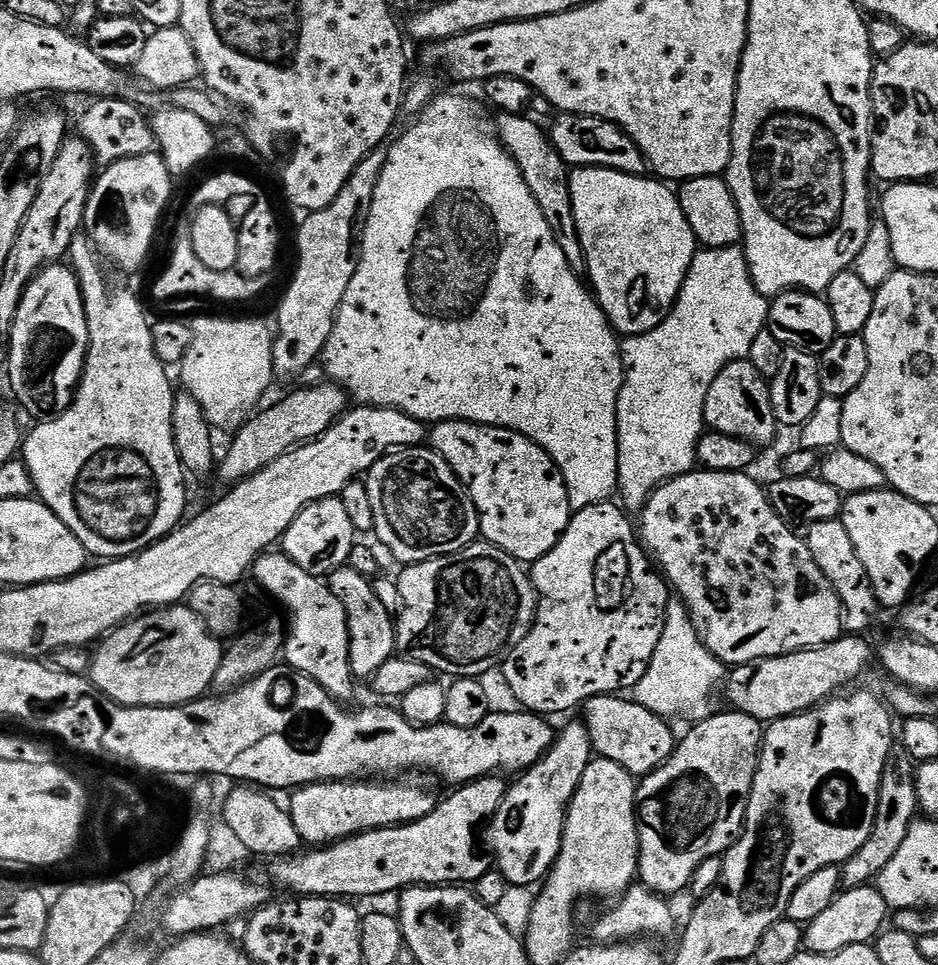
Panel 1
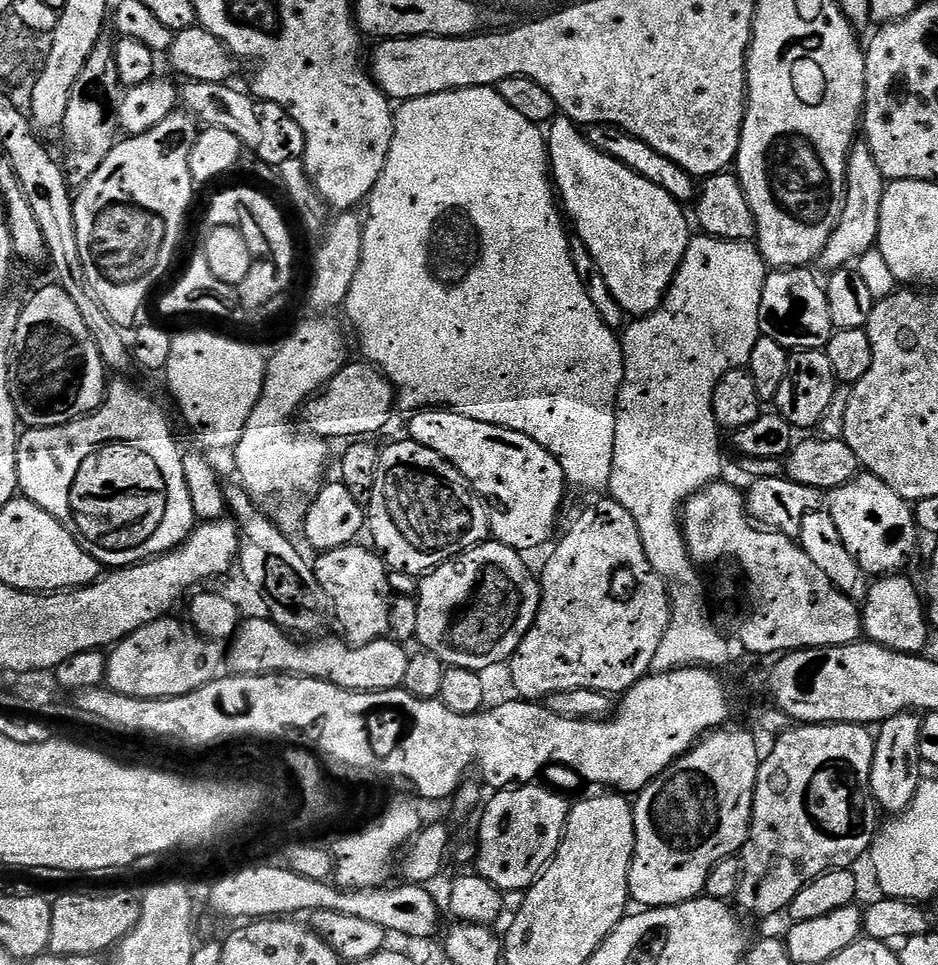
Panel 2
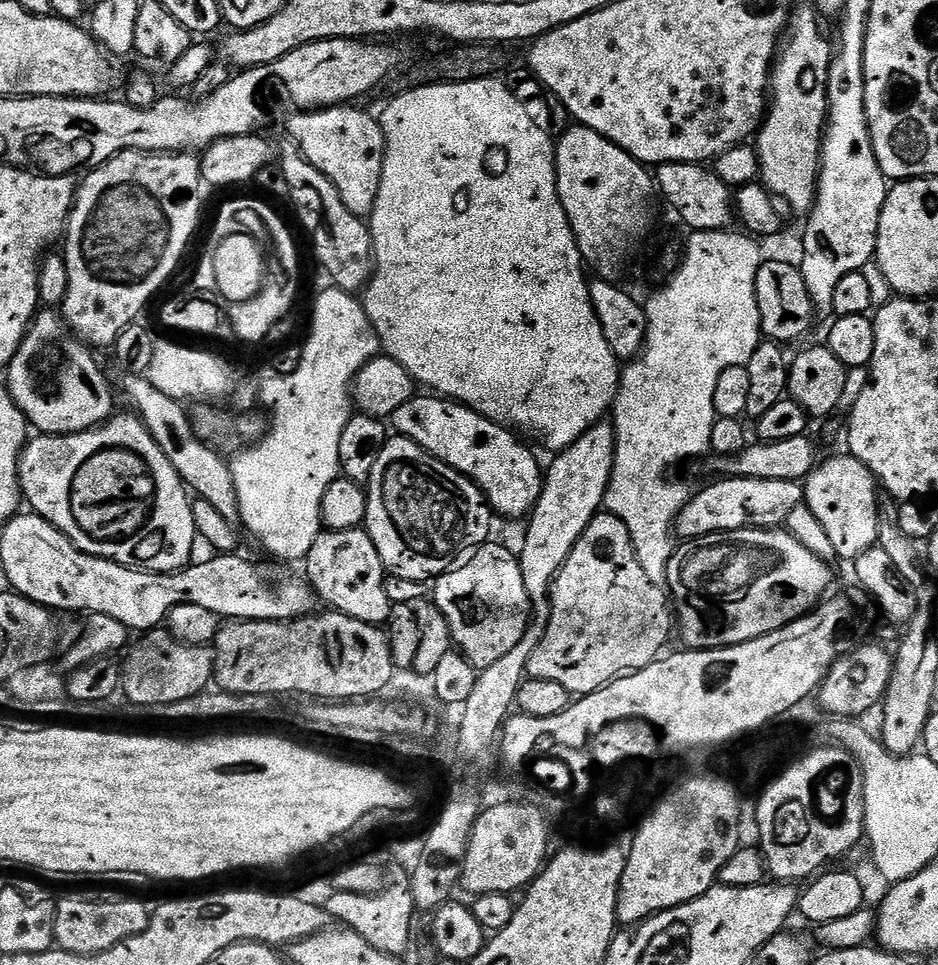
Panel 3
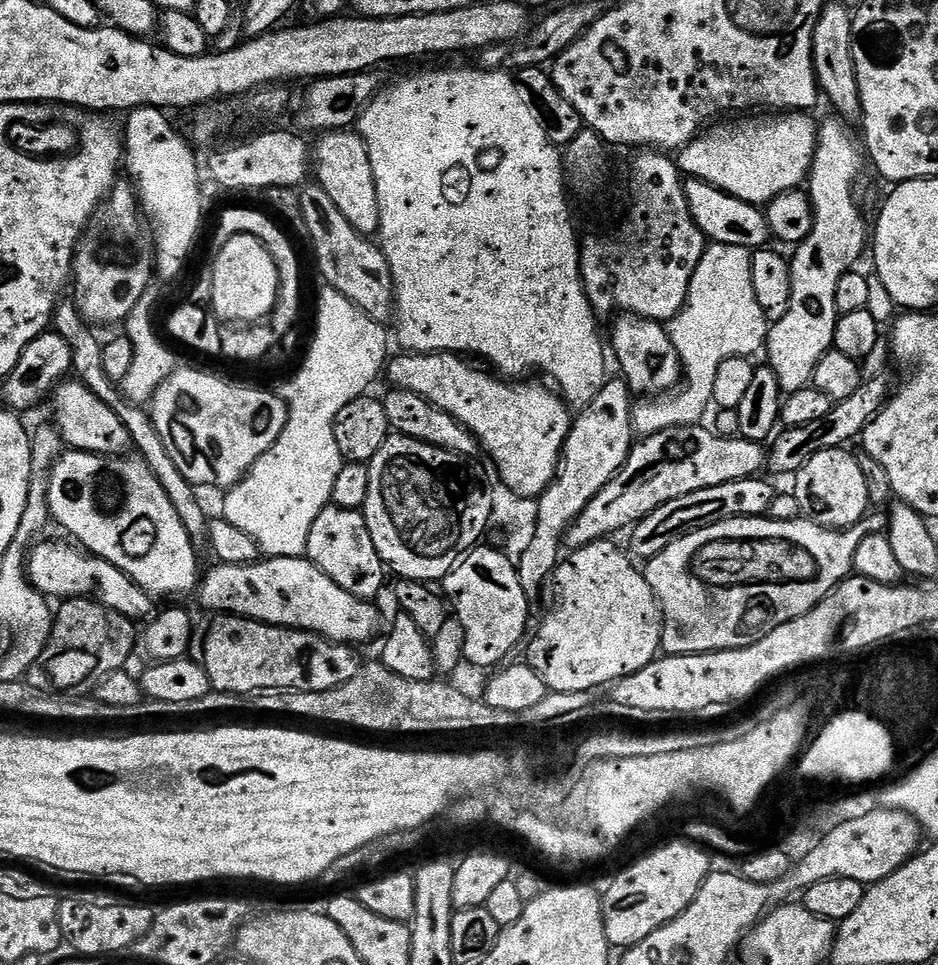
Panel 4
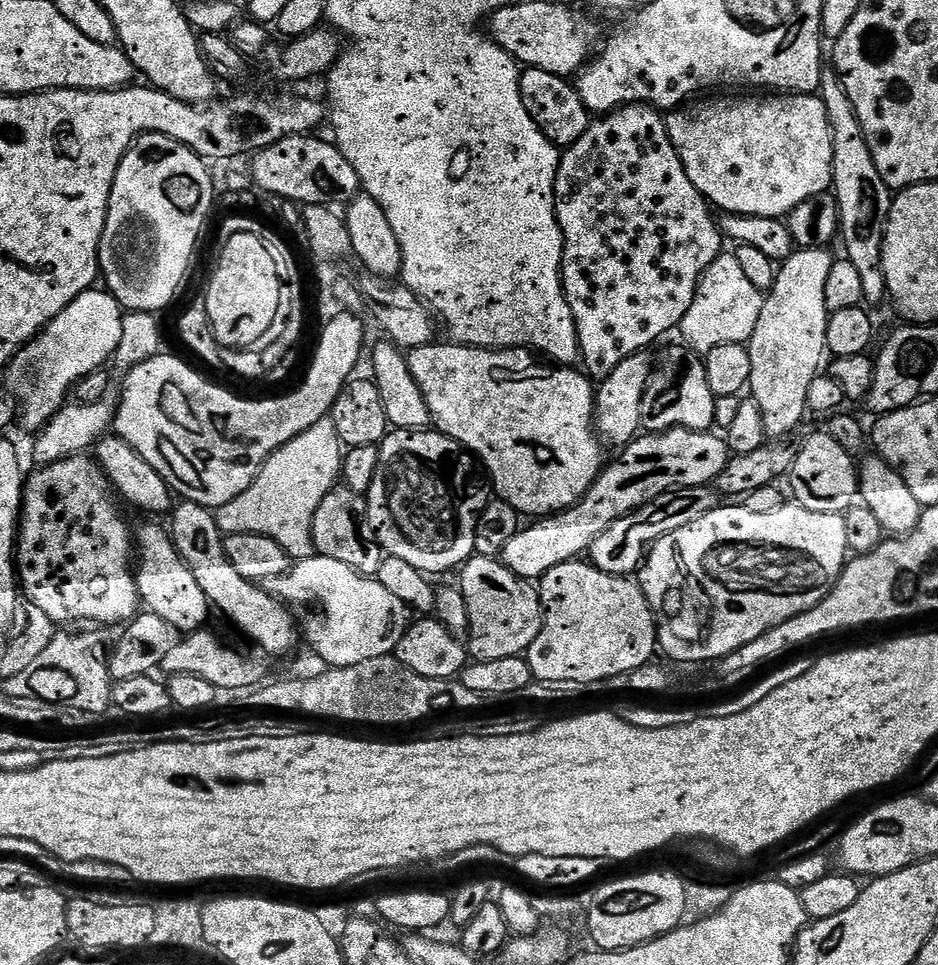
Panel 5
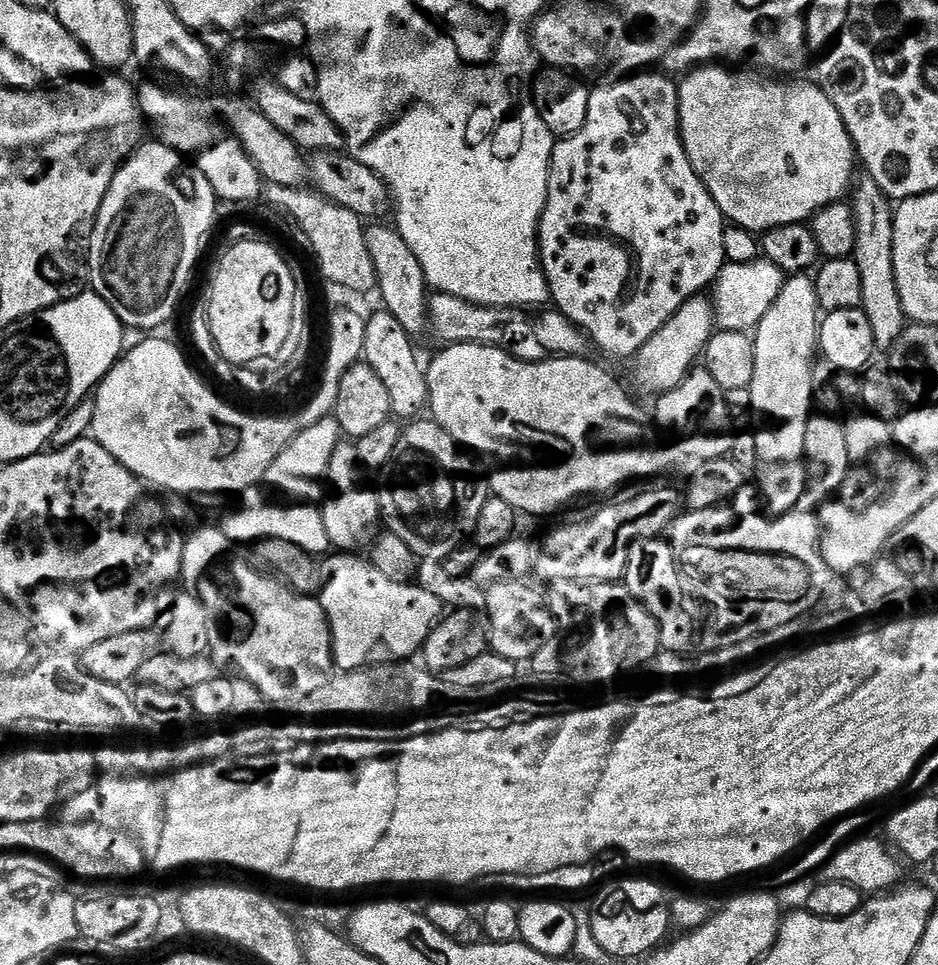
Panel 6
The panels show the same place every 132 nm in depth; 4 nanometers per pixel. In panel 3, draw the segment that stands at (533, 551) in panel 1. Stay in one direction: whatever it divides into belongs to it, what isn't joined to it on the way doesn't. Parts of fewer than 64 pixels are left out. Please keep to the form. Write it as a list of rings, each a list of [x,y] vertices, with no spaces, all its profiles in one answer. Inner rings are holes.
[[[417,394],[406,406],[398,406],[390,417],[390,428],[396,436],[405,436],[434,458],[446,462],[470,478],[488,497],[497,517],[527,517],[535,508],[544,489],[545,469],[536,456],[519,440],[511,427],[495,424],[464,404],[436,394]]]

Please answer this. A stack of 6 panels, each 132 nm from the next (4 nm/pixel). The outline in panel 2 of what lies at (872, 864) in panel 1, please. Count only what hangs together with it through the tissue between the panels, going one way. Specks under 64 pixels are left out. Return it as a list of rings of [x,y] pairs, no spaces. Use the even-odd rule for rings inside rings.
[[[913,712],[900,713],[886,719],[878,726],[875,735],[874,762],[871,766],[871,792],[881,811],[900,815],[913,801],[917,787],[922,782],[920,758],[922,718]]]

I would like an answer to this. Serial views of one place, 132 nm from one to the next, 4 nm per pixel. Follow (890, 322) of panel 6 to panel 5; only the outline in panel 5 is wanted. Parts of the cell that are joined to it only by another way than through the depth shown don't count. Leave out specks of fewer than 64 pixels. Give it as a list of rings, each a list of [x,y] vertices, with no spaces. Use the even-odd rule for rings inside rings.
[[[828,70],[821,75],[820,88],[826,106],[826,118],[830,118],[832,131],[834,146],[832,188],[840,211],[842,244],[844,240],[843,255],[850,262],[854,262],[854,267],[858,269],[858,275],[862,278],[864,304],[868,306],[880,304],[888,296],[884,277],[884,227],[888,224],[894,192],[886,186],[882,174],[878,174],[878,166],[874,166],[874,158],[870,154],[866,134],[854,110],[854,102],[850,102],[835,71]]]

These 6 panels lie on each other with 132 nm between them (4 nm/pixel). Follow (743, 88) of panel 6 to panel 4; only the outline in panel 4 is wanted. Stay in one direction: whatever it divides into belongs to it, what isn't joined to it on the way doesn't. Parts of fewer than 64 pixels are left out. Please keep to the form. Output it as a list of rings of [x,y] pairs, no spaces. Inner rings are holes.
[[[792,110],[787,114],[756,114],[753,120],[744,120],[748,118],[736,118],[733,124],[720,124],[717,123],[715,126],[717,128],[709,127],[707,130],[701,131],[700,135],[692,140],[684,148],[679,149],[678,152],[678,167],[685,177],[701,180],[706,182],[710,186],[714,186],[718,190],[722,190],[726,194],[730,194],[734,198],[738,198],[742,202],[747,204],[755,204],[757,206],[766,206],[774,198],[778,198],[778,194],[783,192],[794,192],[797,191],[807,181],[811,170],[812,170],[812,159],[816,153],[816,134],[818,131],[817,121],[812,121],[811,115],[805,114],[800,110]]]

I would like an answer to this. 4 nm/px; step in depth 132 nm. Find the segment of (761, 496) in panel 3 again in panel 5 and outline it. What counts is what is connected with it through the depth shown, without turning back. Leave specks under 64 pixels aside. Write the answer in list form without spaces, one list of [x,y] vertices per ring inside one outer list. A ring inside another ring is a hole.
[[[712,486],[676,488],[673,492],[662,494],[657,500],[652,500],[626,518],[614,522],[606,534],[600,535],[590,549],[591,563],[603,572],[631,577],[643,565],[653,542],[674,530],[682,530],[682,526],[690,526],[690,522],[702,518],[702,514],[710,514],[710,510],[721,507],[721,504],[722,497]]]

